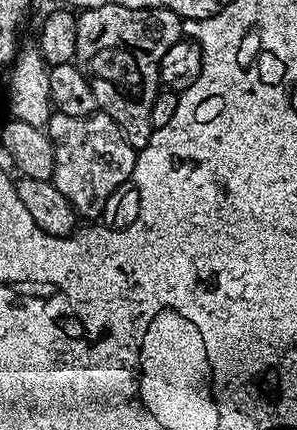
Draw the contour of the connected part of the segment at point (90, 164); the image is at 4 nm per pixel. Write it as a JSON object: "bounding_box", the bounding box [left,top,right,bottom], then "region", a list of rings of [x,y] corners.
{"bounding_box":[47,112,137,219],"region":[[[109,112],[89,114],[85,118],[50,113],[47,133],[53,141],[60,165],[74,166],[77,169],[77,178],[56,179],[55,185],[59,192],[67,196],[67,200],[82,219],[100,219],[111,192],[115,192],[115,188],[119,188],[121,183],[132,179],[137,151],[131,144],[127,144],[119,124],[115,124]]]}

